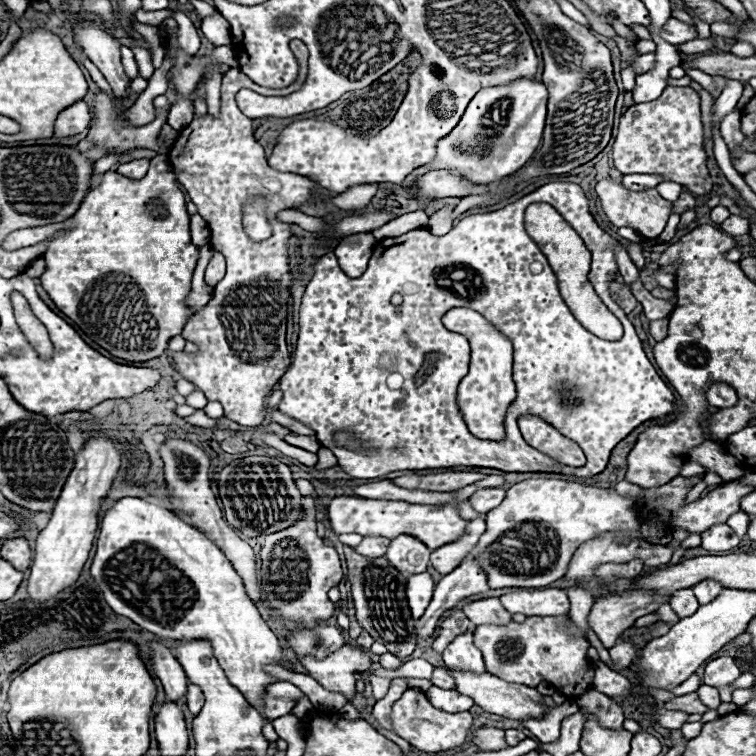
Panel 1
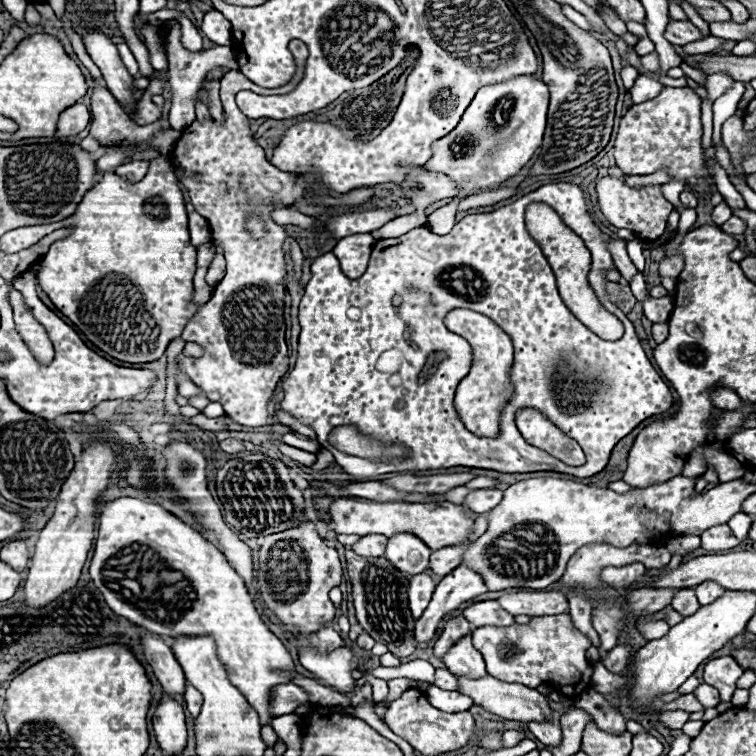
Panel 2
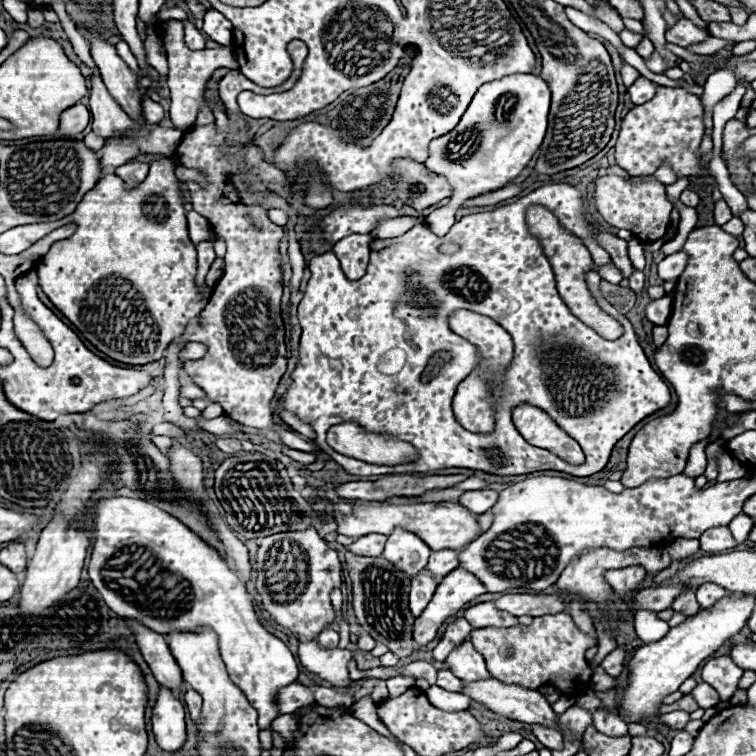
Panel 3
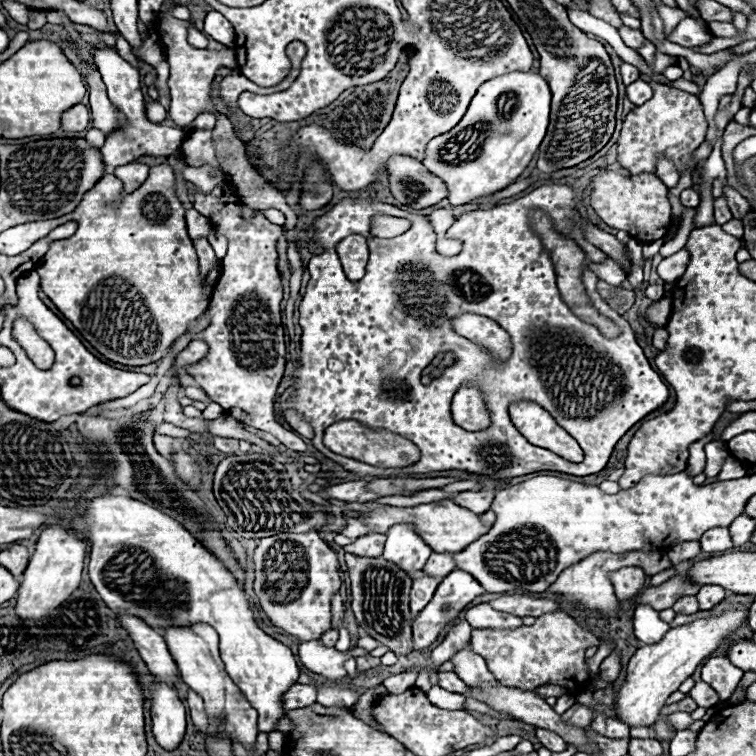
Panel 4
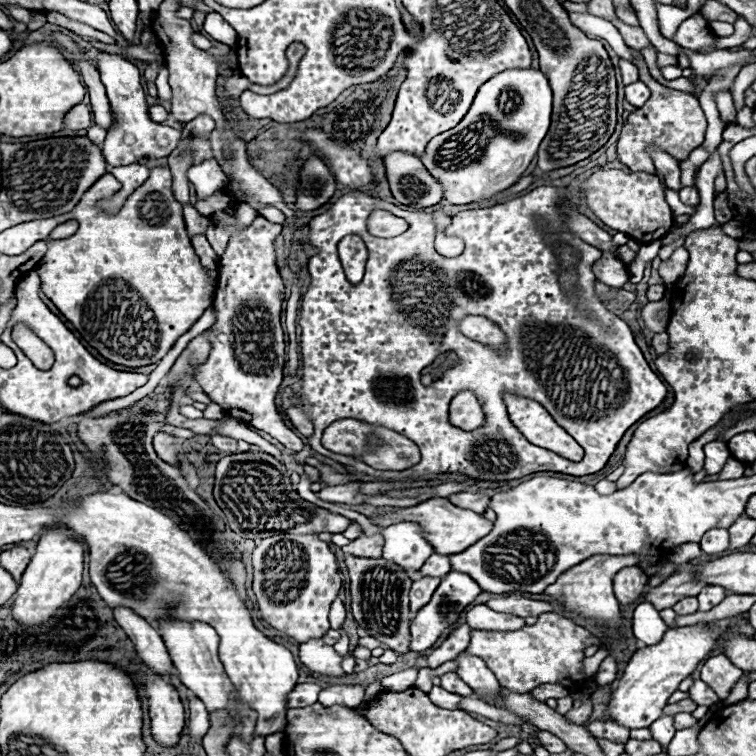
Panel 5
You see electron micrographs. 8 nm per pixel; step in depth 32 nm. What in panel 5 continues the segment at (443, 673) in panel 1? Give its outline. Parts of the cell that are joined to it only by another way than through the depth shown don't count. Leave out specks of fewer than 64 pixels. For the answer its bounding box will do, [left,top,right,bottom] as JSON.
[440,672,474,696]

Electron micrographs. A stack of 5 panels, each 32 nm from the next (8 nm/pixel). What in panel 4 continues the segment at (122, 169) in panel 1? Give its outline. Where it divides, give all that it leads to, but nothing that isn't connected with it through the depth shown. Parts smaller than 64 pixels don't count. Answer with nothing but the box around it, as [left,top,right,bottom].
[114,162,148,194]

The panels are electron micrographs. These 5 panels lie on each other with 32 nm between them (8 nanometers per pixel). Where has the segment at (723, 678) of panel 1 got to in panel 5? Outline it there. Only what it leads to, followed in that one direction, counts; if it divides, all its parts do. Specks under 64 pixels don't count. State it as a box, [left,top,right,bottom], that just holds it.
[702,654,742,700]

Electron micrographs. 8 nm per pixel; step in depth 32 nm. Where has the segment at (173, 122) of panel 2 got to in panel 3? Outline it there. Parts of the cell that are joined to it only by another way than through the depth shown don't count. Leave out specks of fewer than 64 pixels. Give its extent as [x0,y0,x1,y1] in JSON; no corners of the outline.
[160,20,239,130]

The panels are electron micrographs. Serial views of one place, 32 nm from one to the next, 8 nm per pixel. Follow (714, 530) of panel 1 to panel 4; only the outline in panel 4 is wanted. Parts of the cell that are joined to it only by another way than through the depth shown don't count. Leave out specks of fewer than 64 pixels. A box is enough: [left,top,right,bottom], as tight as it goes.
[700,528,732,554]

